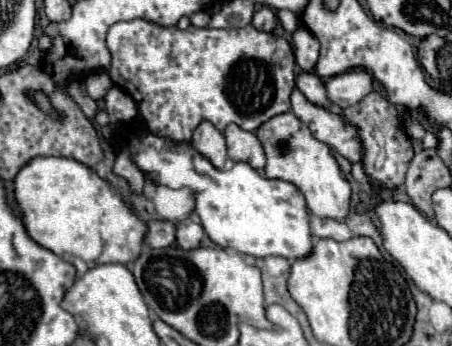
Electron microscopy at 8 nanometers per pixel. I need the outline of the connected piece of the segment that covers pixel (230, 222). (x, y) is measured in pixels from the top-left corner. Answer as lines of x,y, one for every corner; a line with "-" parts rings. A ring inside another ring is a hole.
138,120
126,126
124,140
130,140
130,152
138,168
148,174
158,174
158,184
168,188
188,186
194,192
196,214
214,244
256,258
282,256
298,260
312,252
310,212
302,192
294,184
268,180
246,162
236,162
232,170
216,170
204,156
196,154
190,144
156,138
152,132
142,128

